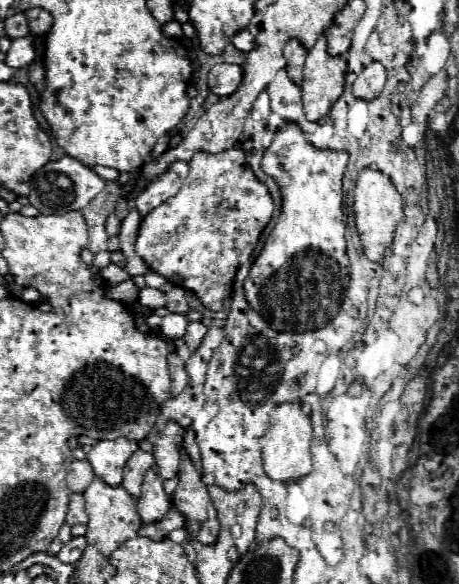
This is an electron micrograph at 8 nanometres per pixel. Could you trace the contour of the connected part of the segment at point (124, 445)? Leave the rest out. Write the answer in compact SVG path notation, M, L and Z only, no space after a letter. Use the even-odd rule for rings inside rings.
M125 437L113 441L97 441L95 447L89 451L87 461L93 465L95 475L101 477L107 485L121 485L123 469L137 449L139 443Z

